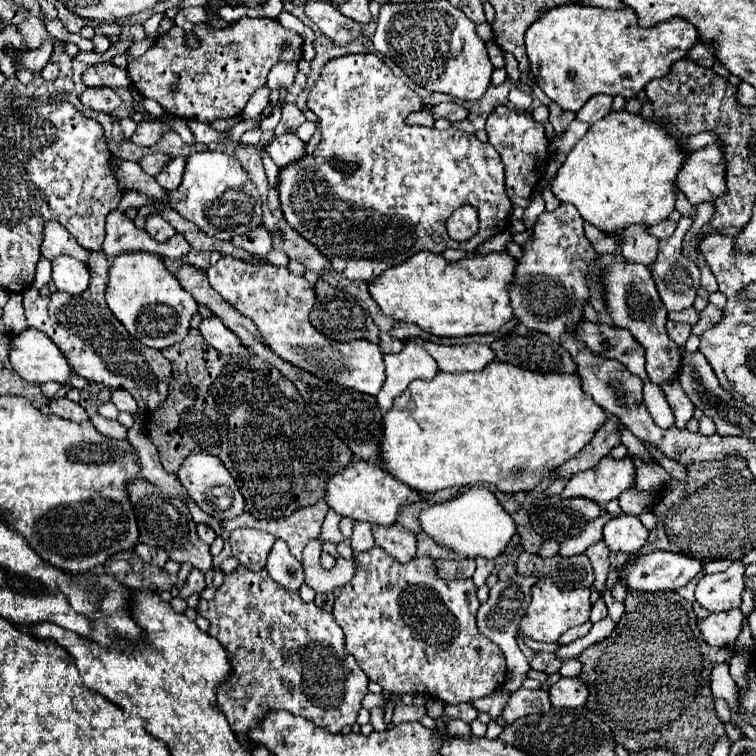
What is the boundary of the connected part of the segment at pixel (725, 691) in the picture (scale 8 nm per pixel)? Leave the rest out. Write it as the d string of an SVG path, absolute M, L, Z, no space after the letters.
M716 664L714 670L712 670L712 694L716 698L722 698L726 700L728 708L738 714L738 708L736 708L736 696L738 696L738 686L736 682L732 680L730 672L728 672L728 664Z

